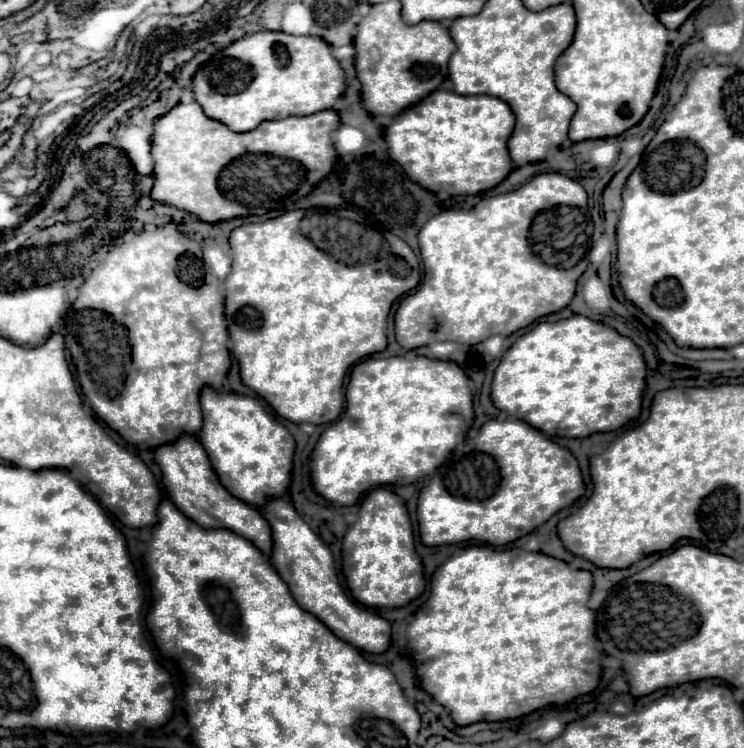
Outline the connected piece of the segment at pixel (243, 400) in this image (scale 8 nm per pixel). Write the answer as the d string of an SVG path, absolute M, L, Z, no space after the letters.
M203 386L199 400L203 426L197 438L205 448L219 482L233 496L255 508L265 504L267 498L283 496L289 490L295 450L295 440L289 430L273 420L257 398Z

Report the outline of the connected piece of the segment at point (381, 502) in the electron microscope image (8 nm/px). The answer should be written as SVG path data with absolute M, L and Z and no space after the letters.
M375 488L365 496L355 524L349 526L343 536L341 568L349 592L365 606L399 608L423 594L425 580L421 558L415 552L407 508L397 494L385 488Z

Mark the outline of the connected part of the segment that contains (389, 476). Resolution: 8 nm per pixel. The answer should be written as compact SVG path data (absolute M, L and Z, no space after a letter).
M417 356L415 360L395 358L367 358L353 366L347 384L345 414L333 422L317 440L309 464L315 492L335 504L353 506L357 498L371 486L411 484L429 476L441 466L449 452L465 440L473 424L473 394L467 386L465 372L449 360L429 360Z

